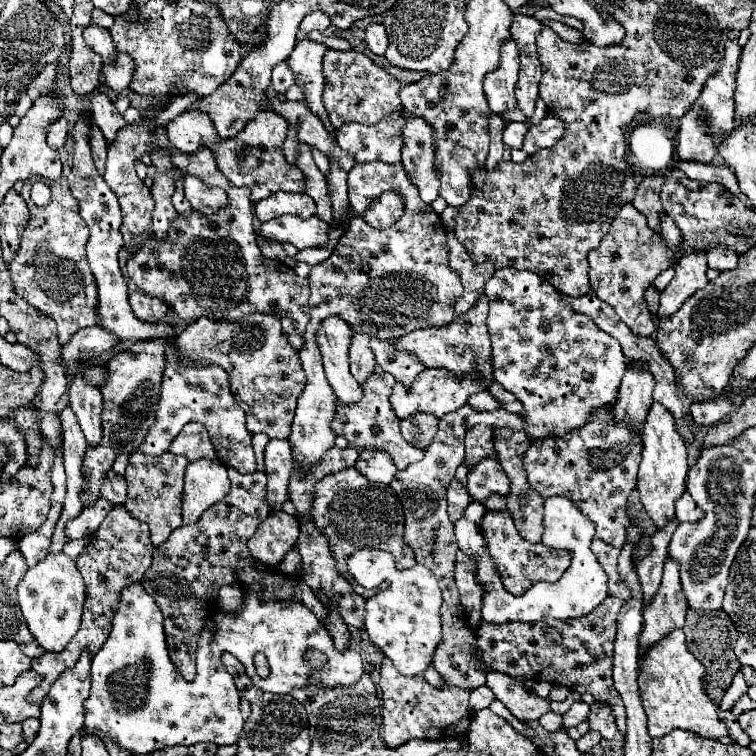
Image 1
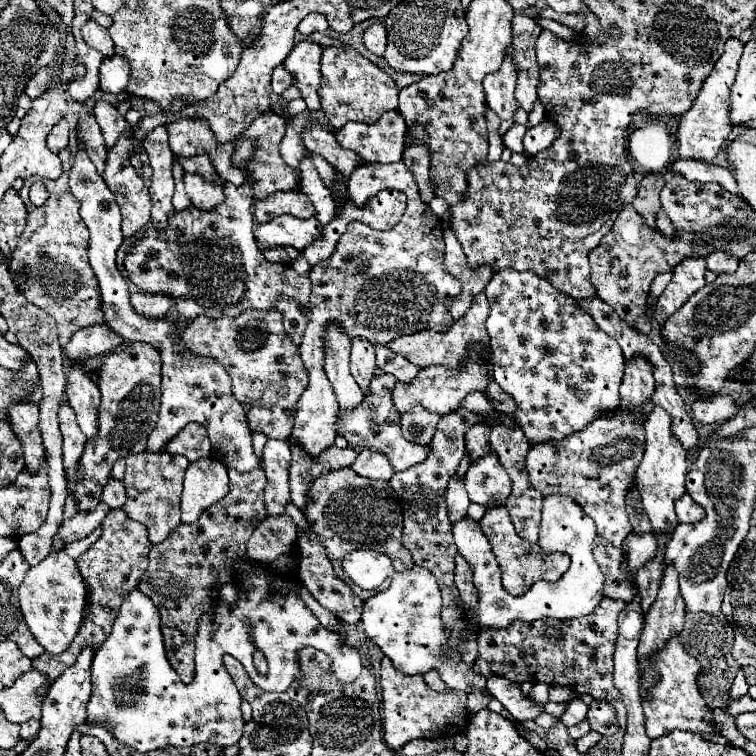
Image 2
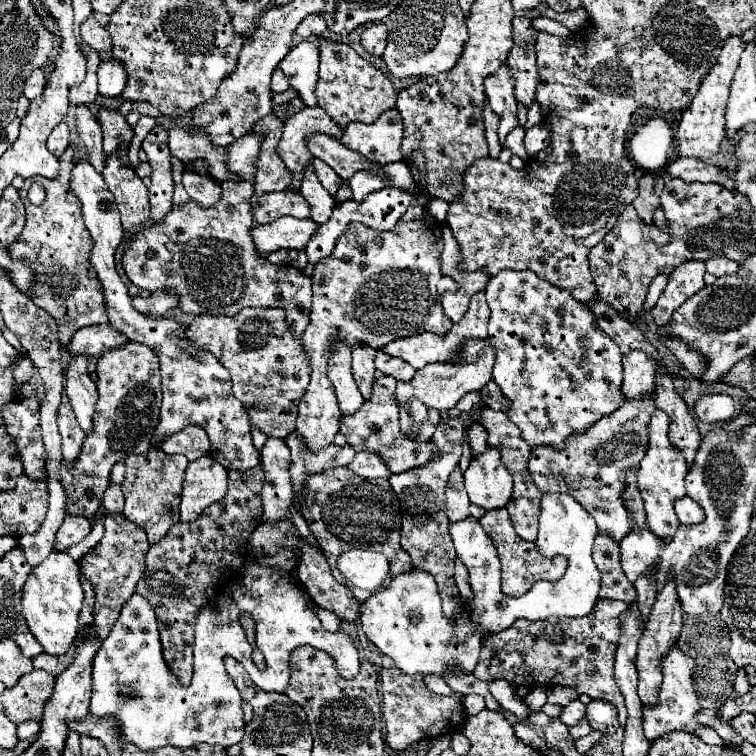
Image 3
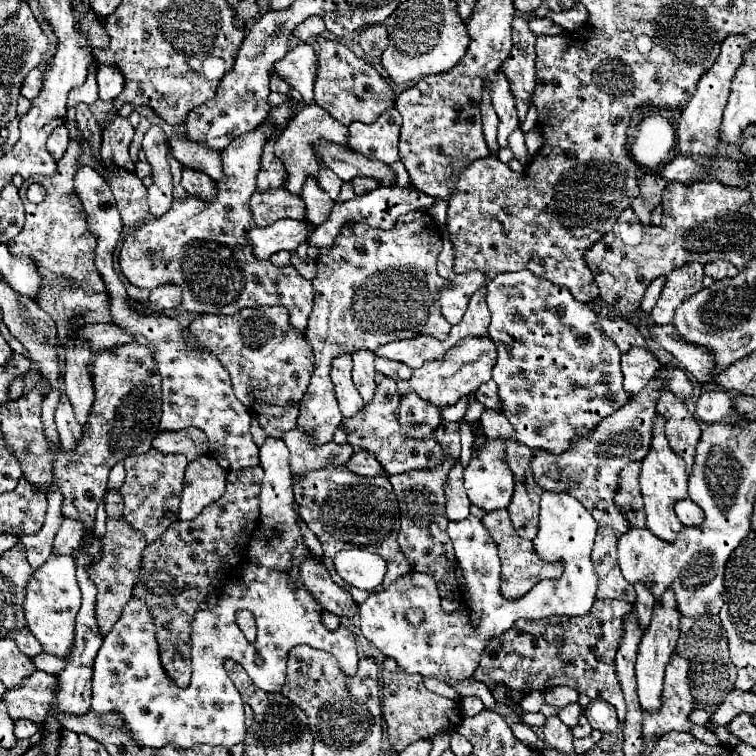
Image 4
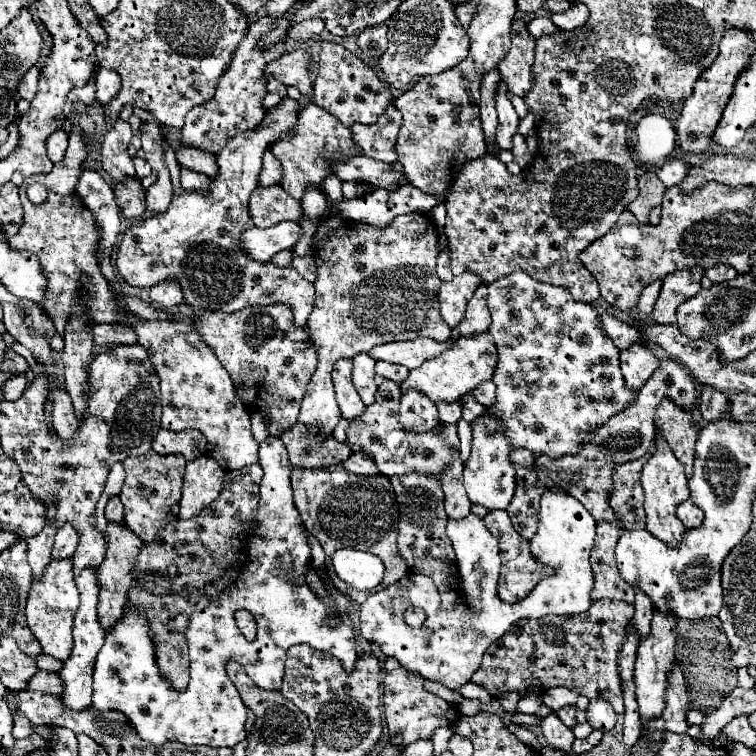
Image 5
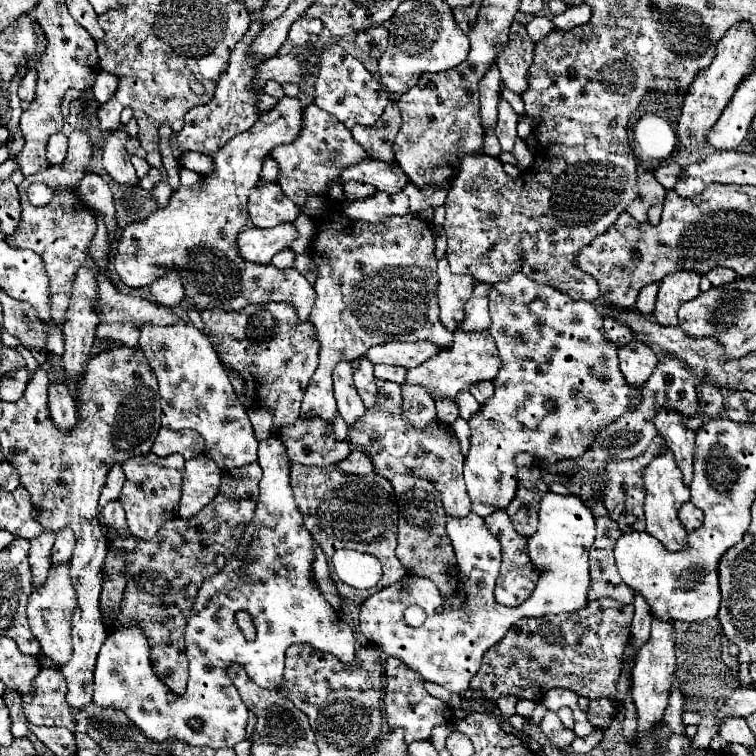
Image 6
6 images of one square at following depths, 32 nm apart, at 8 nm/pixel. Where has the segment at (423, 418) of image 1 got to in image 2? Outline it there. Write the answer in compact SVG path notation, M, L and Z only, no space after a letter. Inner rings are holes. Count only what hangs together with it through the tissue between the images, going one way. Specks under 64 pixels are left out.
M416 410L416 414L404 414L400 416L400 426L402 426L402 434L406 440L418 444L418 446L428 446L436 424L438 424L438 414L430 414L424 410Z

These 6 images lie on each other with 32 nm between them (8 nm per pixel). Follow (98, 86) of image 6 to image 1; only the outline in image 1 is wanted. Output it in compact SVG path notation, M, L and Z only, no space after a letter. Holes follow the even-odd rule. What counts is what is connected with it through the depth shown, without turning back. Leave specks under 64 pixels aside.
M118 54L116 62L112 66L106 66L106 86L110 86L116 92L122 92L130 86L132 76L134 76L134 64L132 58L126 54Z

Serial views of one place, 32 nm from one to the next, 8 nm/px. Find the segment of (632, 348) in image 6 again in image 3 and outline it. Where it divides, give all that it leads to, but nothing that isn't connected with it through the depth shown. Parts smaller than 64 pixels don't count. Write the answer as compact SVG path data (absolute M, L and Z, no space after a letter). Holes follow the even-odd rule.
M640 350L634 354L624 356L624 382L622 382L622 396L624 400L640 400L642 396L654 390L654 362L646 358Z

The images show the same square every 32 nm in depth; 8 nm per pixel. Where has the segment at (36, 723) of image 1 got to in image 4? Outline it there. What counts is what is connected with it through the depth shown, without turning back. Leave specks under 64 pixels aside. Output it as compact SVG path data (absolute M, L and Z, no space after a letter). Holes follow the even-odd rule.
M22 720L22 722L16 722L16 728L14 728L14 734L16 734L16 738L18 738L18 740L22 740L22 738L30 738L30 736L38 734L38 732L40 732L38 728L40 728L38 724Z

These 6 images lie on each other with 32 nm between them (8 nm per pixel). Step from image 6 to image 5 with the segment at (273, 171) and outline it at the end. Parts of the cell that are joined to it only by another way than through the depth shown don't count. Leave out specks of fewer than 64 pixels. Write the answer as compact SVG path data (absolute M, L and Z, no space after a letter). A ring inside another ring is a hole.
M268 148L264 152L264 164L258 176L258 186L278 186L280 182L282 182L282 164L278 162L278 158L274 158L272 148Z

